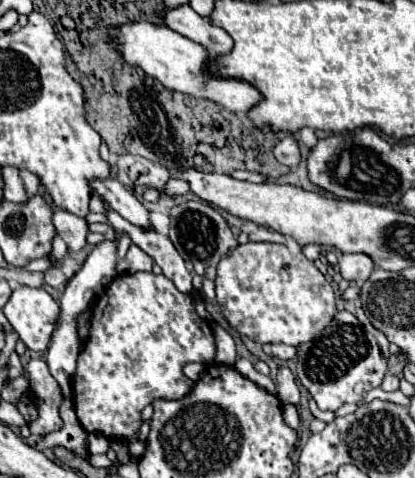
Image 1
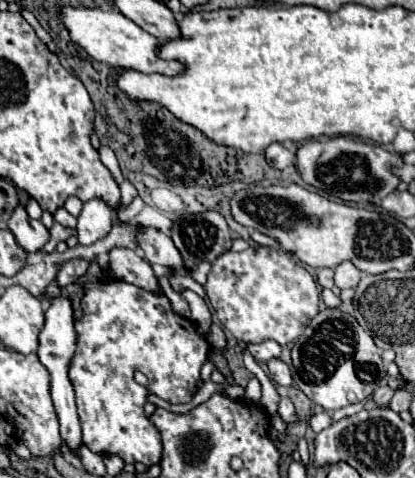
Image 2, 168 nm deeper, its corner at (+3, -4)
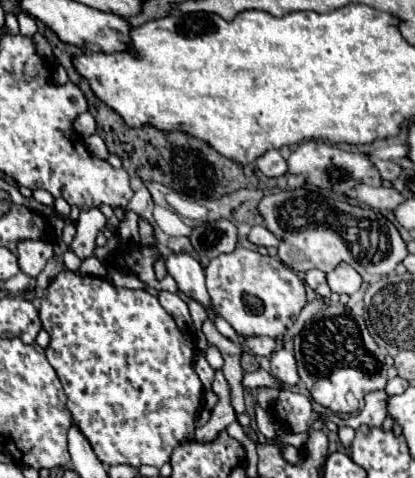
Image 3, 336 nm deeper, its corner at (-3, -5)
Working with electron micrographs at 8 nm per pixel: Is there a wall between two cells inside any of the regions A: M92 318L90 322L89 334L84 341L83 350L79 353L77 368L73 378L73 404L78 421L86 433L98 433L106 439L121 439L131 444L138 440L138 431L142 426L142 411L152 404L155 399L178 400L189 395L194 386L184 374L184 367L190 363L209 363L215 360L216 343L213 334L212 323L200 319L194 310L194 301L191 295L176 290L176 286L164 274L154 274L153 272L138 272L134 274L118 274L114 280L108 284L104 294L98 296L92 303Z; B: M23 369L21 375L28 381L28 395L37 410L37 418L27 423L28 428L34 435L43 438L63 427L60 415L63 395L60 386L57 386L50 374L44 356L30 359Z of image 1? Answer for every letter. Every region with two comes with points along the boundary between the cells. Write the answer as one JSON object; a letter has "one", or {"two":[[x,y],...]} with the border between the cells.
{"A":"one","B":"one"}

